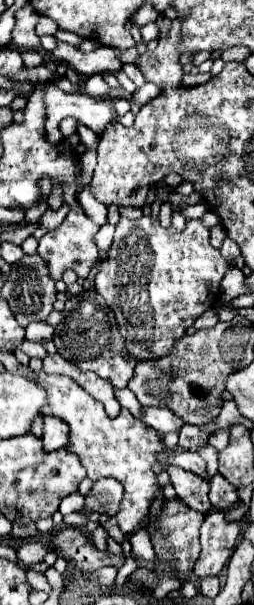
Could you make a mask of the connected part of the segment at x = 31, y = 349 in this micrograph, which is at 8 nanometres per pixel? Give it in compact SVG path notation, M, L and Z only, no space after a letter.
M22 343L20 349L22 349L28 357L38 357L38 359L44 359L44 357L46 357L46 349L44 349L44 345L40 345L40 343Z

